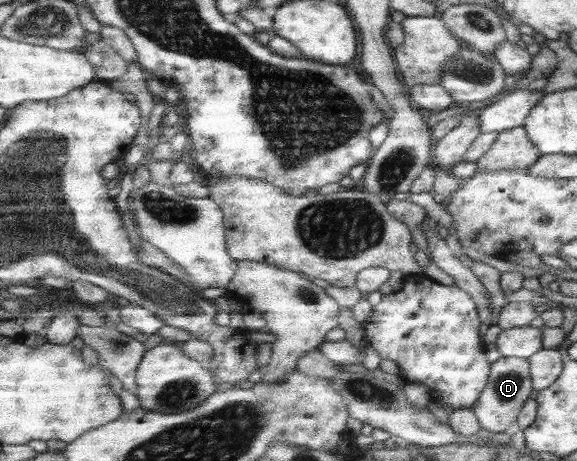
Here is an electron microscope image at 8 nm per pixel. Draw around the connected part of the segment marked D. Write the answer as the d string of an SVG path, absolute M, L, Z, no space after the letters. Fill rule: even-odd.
M501 357L491 364L490 377L485 389L471 409L485 433L507 433L515 429L516 419L521 408L533 393L528 359Z

